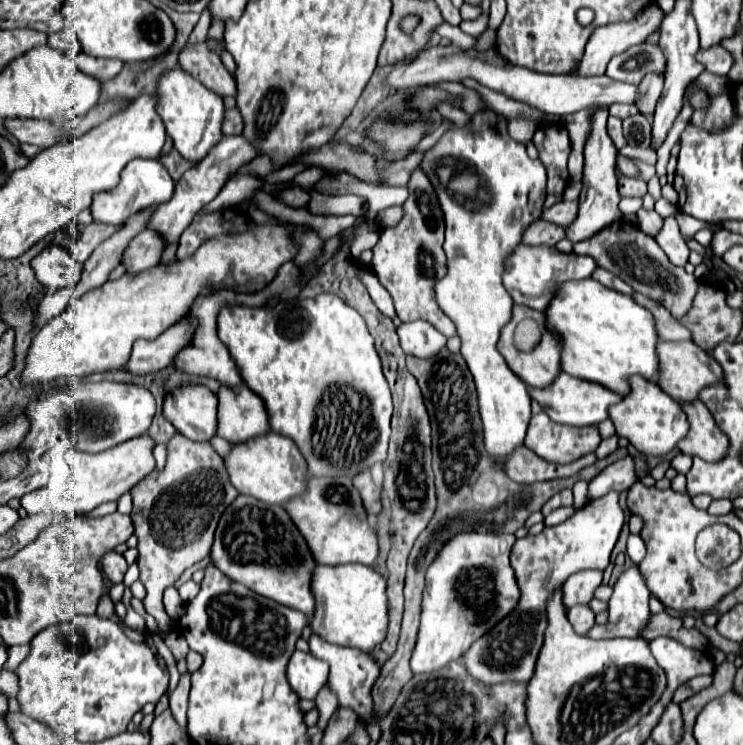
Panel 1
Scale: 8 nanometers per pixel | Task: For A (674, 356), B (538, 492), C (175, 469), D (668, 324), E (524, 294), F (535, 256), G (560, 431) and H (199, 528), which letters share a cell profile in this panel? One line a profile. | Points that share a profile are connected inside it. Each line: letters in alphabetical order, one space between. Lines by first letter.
A
B
C H
D
E F
G

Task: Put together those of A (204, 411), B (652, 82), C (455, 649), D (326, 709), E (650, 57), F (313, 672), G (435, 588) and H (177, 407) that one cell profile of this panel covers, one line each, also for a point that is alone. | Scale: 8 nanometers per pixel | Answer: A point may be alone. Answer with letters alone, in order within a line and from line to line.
A H
B
C G
D
E
F

